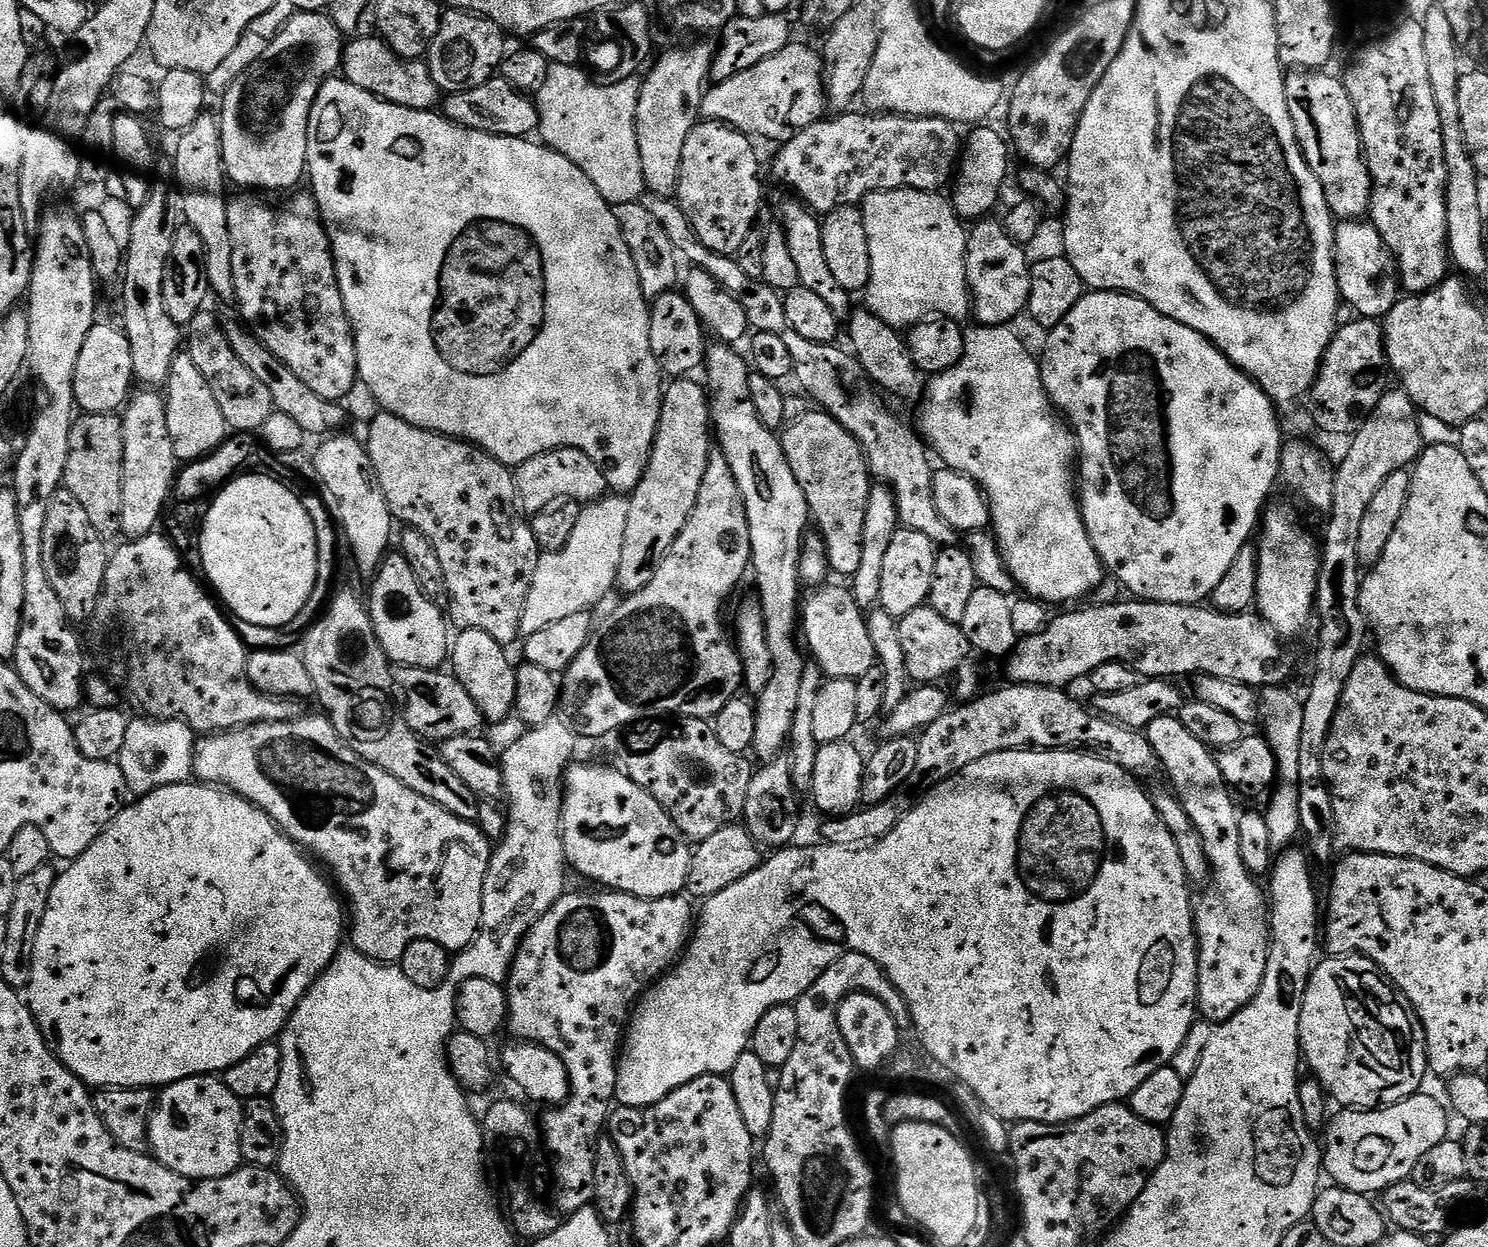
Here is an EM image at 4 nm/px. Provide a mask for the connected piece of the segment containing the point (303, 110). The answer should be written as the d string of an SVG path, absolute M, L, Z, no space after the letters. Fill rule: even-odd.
M297 11L296 16L292 16L284 24L284 29L275 37L269 39L266 50L262 54L262 58L258 58L258 62L254 62L254 66L250 66L250 70L246 70L246 74L242 74L242 78L238 78L238 82L234 82L234 86L230 86L227 92L223 93L224 109L218 112L220 121L220 129L222 130L222 154L224 155L224 171L227 179L232 180L236 184L241 184L244 190L260 190L256 188L265 188L268 192L284 192L287 188L292 188L301 179L306 176L308 167L308 123L310 122L310 114L312 107L316 101L316 95L322 85L331 77L337 75L338 69L341 67L344 58L344 45L346 37L340 33L338 26L332 21L331 15L319 12L302 12Z

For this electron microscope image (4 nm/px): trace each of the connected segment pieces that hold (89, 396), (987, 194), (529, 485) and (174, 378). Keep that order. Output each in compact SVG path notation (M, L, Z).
M97 322L86 334L78 366L74 366L74 394L77 405L85 413L119 413L127 405L134 388L134 362L127 336L119 327Z
M976 126L962 148L962 155L958 165L958 171L954 177L954 187L950 192L950 199L956 205L956 212L968 222L975 222L987 217L988 212L1000 200L1000 191L1008 180L1008 150L1010 144L1000 137L996 128L984 128L988 126Z
M576 447L555 448L530 458L515 471L517 497L521 509L530 516L536 515L560 498L572 498L589 504L601 499L608 490L608 478L603 467L586 451Z
M181 354L174 358L174 366L170 370L166 385L166 399L168 425L177 461L198 460L202 456L207 456L209 452L213 452L223 440L228 439L230 429L222 414L222 406L218 406L218 398L210 382L206 380L191 354Z

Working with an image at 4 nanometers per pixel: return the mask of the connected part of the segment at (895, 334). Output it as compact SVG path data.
M862 308L852 318L850 322L850 338L852 340L851 347L855 352L857 360L868 371L868 376L871 377L874 384L883 391L888 390L890 393L910 400L921 399L926 387L926 376L918 367L913 352L907 341L901 336L901 333L885 322L880 316L876 315L868 308Z

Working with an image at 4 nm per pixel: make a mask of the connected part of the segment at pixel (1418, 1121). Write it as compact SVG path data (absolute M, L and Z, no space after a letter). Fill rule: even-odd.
M1424 1095L1409 1096L1391 1106L1376 1106L1367 1114L1343 1111L1331 1117L1326 1124L1328 1141L1322 1144L1322 1164L1327 1175L1329 1172L1339 1187L1365 1194L1383 1194L1392 1184L1409 1179L1418 1158L1450 1136L1443 1106L1434 1097Z

